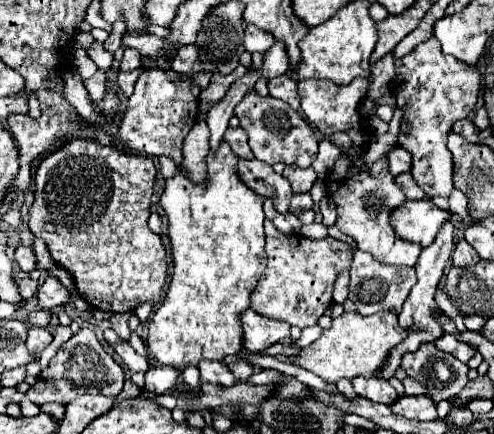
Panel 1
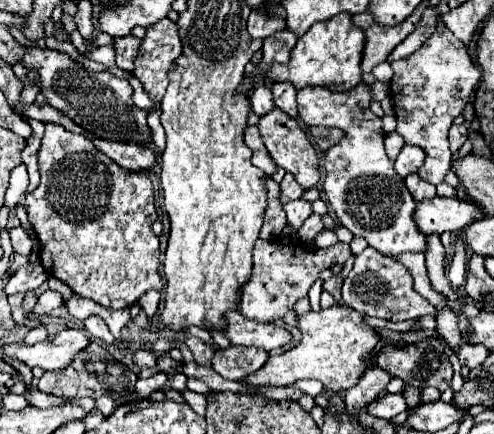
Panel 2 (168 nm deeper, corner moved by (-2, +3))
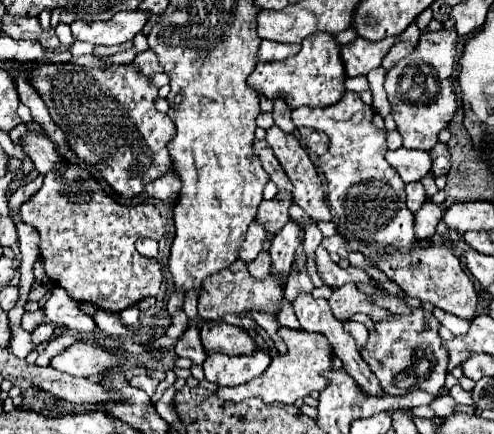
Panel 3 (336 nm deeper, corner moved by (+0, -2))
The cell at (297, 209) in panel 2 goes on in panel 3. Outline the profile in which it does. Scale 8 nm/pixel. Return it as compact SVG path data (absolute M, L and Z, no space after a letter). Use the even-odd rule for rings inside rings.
M292 219L272 239L272 273L288 273L294 261L294 251L304 243L304 231Z

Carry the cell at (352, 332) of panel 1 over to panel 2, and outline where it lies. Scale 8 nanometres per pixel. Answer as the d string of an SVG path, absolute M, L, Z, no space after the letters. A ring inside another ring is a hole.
M332 306L330 310L306 312L298 316L298 330L302 332L302 344L286 350L280 356L270 356L264 368L246 376L242 384L248 388L264 388L264 386L292 386L302 378L316 378L332 392L344 392L358 384L364 374L362 358L372 352L372 348L380 342L380 336L364 322L364 316L348 306Z

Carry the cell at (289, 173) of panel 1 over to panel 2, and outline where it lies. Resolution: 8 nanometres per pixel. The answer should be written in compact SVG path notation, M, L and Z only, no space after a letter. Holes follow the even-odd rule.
M286 174L284 180L282 180L282 190L280 190L280 202L288 202L288 200L298 200L302 196L302 188L300 184L296 184L294 176L292 174Z

